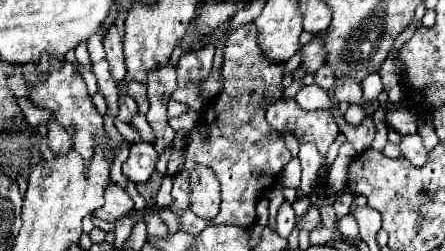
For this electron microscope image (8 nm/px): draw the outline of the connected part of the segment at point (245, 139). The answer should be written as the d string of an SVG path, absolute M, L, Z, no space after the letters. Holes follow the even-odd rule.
M255 23L229 29L223 47L223 91L207 109L207 115L217 115L213 123L207 123L207 137L191 129L191 141L185 147L185 167L173 179L171 191L174 207L181 215L181 230L198 235L207 221L197 217L189 207L189 173L195 163L207 165L215 171L221 183L221 211L213 223L237 225L249 229L255 219L255 205L259 193L264 193L275 183L275 177L291 161L291 153L285 147L283 137L265 121L265 107L281 99L281 65L271 65L257 45ZM273 169L273 171L271 171Z

